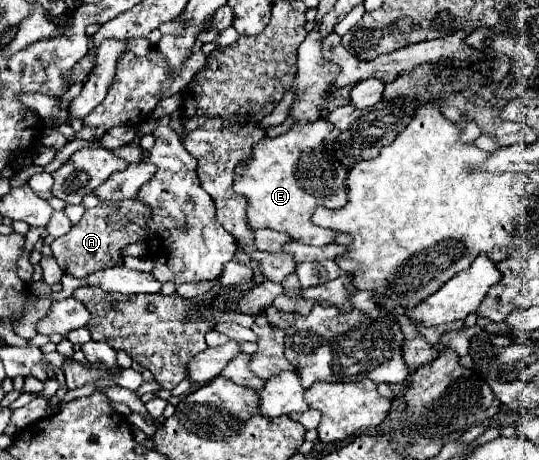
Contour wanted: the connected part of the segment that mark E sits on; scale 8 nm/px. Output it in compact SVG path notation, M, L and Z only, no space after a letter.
M320 118L316 122L298 122L286 134L254 144L252 162L248 162L244 172L238 168L234 190L248 198L248 222L256 230L272 228L288 232L292 238L312 246L326 246L336 240L336 232L312 222L316 206L342 208L348 202L348 168L336 162L324 148L324 138L332 130L332 124Z

